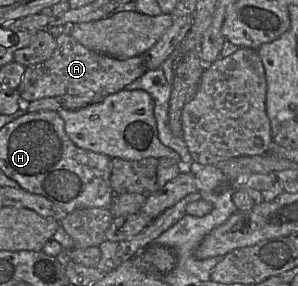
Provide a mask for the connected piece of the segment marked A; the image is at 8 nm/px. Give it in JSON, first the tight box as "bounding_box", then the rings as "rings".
{"bounding_box":[18,32,147,103],"rings":[[[67,32],[59,34],[56,40],[57,47],[51,58],[25,69],[18,91],[26,103],[62,95],[101,94],[105,96],[124,89],[126,85],[134,82],[147,71],[145,55],[118,59],[100,54],[83,46]]]}

